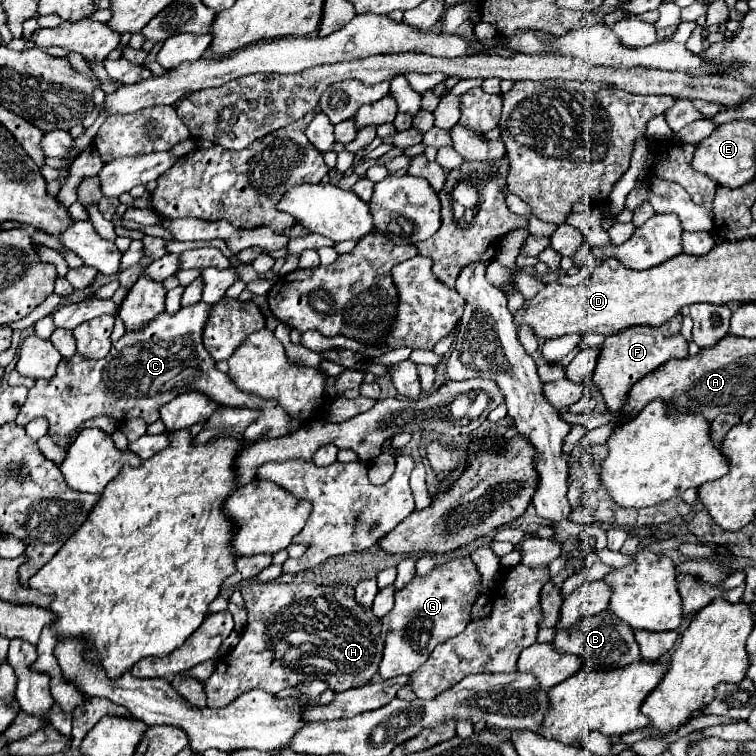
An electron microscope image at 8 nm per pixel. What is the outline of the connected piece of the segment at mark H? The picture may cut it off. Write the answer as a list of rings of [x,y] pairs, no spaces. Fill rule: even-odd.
[[[253,583],[243,585],[241,595],[249,609],[247,627],[237,643],[237,647],[217,663],[213,675],[205,681],[207,707],[227,707],[243,691],[263,689],[267,693],[277,693],[287,687],[311,679],[323,679],[331,691],[347,691],[359,685],[367,685],[379,669],[383,657],[383,637],[381,637],[381,619],[373,615],[371,609],[363,607],[353,597],[353,587],[323,587],[317,583]],[[305,645],[313,645],[315,653],[301,653]]]

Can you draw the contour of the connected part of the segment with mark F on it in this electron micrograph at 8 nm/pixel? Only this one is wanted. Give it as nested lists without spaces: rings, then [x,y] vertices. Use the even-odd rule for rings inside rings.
[[[679,313],[675,315],[675,319],[669,319],[669,323],[663,323],[663,327],[629,327],[605,339],[599,363],[593,374],[593,383],[603,393],[607,409],[611,413],[617,413],[627,403],[627,395],[631,387],[647,373],[653,373],[669,359],[683,359],[689,355],[687,341],[679,335],[681,319],[683,317]]]

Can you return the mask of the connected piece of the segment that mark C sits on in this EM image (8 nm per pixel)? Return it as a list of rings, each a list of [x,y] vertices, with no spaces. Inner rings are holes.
[[[201,301],[181,307],[175,315],[163,311],[147,327],[143,327],[143,331],[127,331],[119,341],[113,343],[109,355],[103,359],[91,361],[79,357],[77,353],[71,359],[61,359],[55,377],[41,379],[33,389],[29,389],[27,403],[19,411],[17,423],[27,425],[35,417],[45,417],[51,425],[53,441],[65,447],[77,427],[91,417],[109,415],[117,423],[123,419],[129,421],[141,417],[147,423],[153,423],[159,419],[161,405],[185,391],[201,391],[225,407],[259,409],[260,415],[245,430],[244,439],[254,441],[266,437],[266,434],[263,435],[266,429],[271,429],[267,437],[283,437],[297,431],[303,425],[299,419],[287,415],[283,407],[271,403],[271,399],[267,401],[239,391],[235,383],[231,383],[231,377],[215,367],[215,359],[207,353],[201,341],[209,309],[211,305]]]

